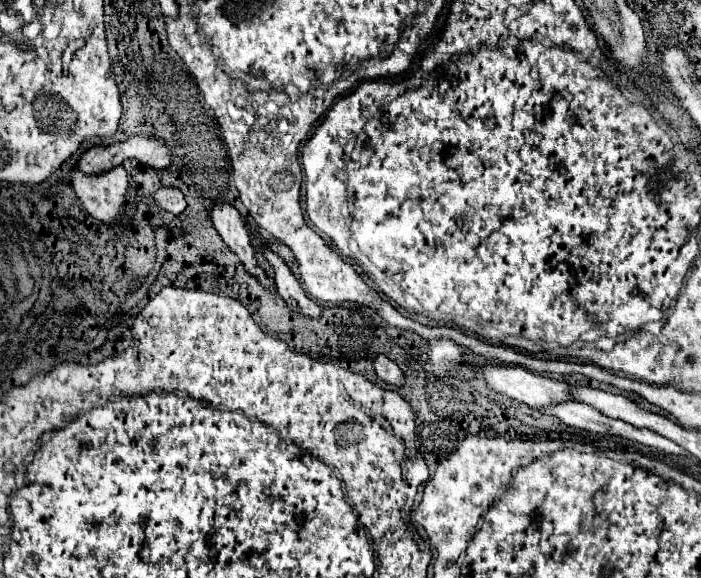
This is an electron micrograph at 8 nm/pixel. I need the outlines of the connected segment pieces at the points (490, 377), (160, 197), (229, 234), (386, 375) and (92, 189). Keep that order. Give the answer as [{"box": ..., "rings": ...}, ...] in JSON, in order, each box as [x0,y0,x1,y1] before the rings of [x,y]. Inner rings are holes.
[{"box":[482,366,574,408],"rings":[[[484,366],[482,372],[492,390],[532,408],[548,408],[574,400],[572,388],[566,382],[532,374],[520,366]]]},{"box":[154,186,186,214],"rings":[[[166,186],[166,188],[160,188],[156,194],[154,194],[154,200],[158,202],[160,208],[172,212],[172,214],[180,214],[184,212],[186,208],[186,200],[184,200],[184,194],[174,188],[174,186]]]},{"box":[210,202,274,290],"rings":[[[216,202],[212,206],[212,210],[210,210],[210,220],[212,220],[216,232],[220,234],[220,238],[242,260],[244,268],[250,274],[254,274],[264,286],[274,290],[274,282],[268,280],[264,270],[254,260],[254,246],[250,242],[250,234],[248,234],[246,226],[244,226],[244,220],[242,220],[240,212],[228,202]]]},{"box":[374,354,402,386],"rings":[[[380,354],[380,356],[374,360],[374,370],[376,370],[376,376],[378,376],[380,380],[384,380],[386,384],[402,386],[402,372],[400,372],[400,368],[398,368],[392,360],[388,360],[386,356]]]},{"box":[70,166,128,222],"rings":[[[122,166],[112,168],[102,176],[86,176],[78,172],[78,168],[72,168],[70,172],[74,172],[70,184],[90,216],[100,222],[112,222],[120,216],[120,204],[128,188],[128,174]]]}]

